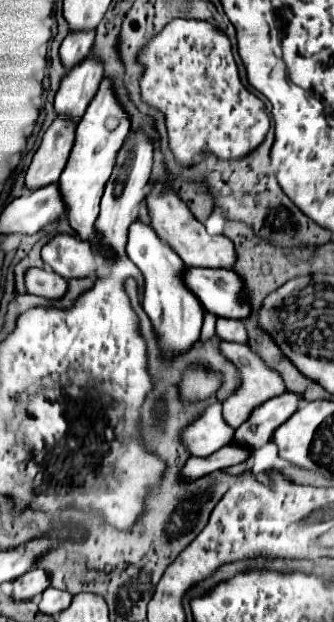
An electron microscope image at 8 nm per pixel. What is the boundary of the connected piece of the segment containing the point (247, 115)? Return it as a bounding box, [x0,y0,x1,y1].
[136,18,270,168]

